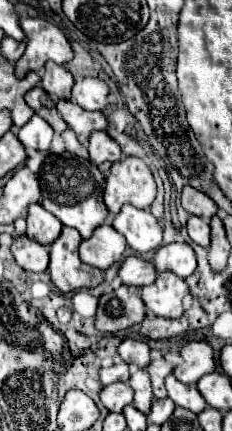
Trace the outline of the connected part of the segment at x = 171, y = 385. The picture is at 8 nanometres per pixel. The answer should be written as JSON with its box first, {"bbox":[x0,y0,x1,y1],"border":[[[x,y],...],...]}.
{"bbox":[166,374,206,414],"border":[[[172,374],[166,378],[166,390],[168,390],[168,398],[176,404],[176,406],[182,406],[182,408],[188,408],[192,410],[194,414],[202,412],[206,408],[206,402],[204,398],[200,396],[200,392],[196,390],[194,384],[182,384],[178,382]]]}

